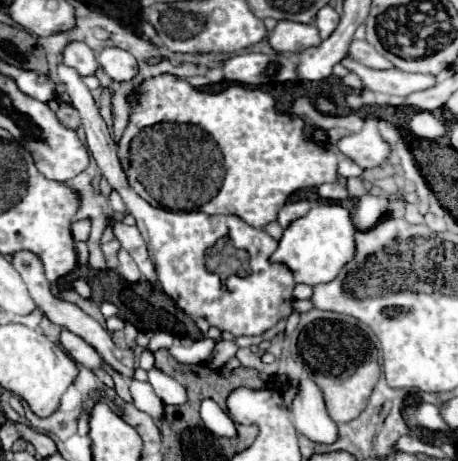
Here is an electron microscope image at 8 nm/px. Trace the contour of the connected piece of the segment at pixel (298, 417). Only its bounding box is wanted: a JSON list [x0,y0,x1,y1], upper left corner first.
[290,379,336,443]

